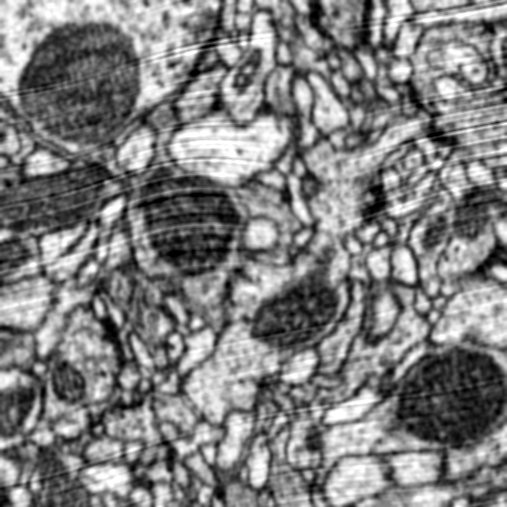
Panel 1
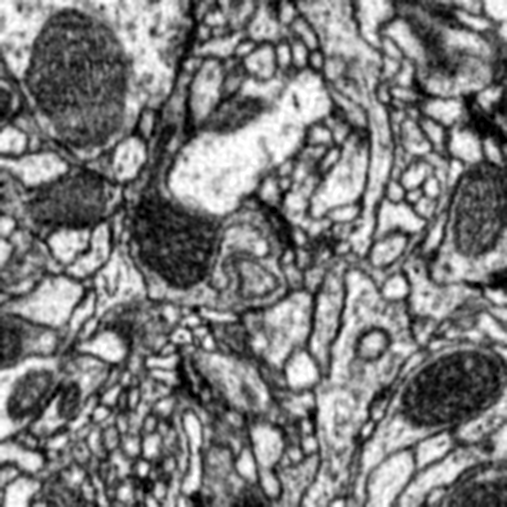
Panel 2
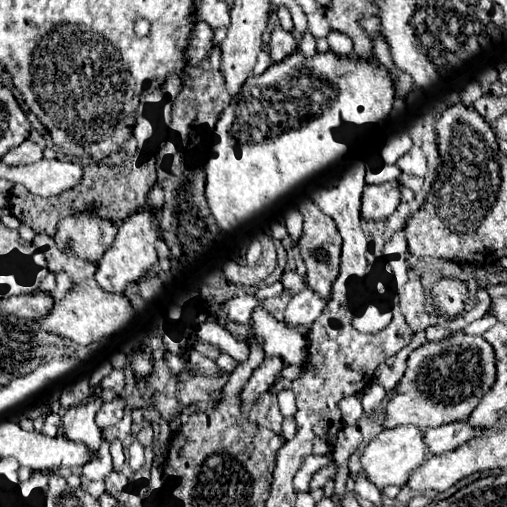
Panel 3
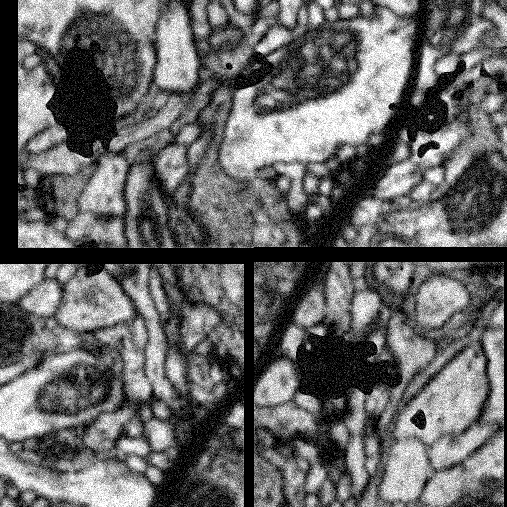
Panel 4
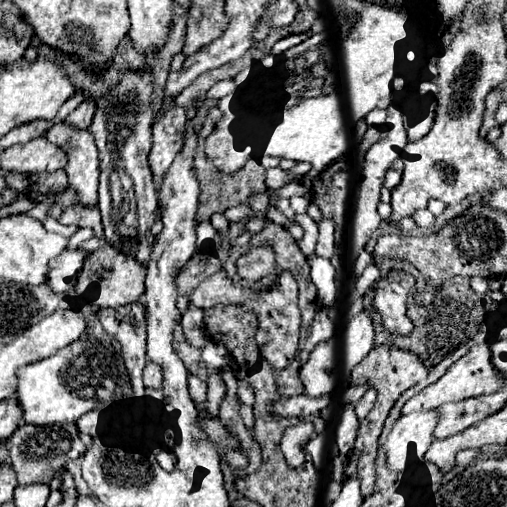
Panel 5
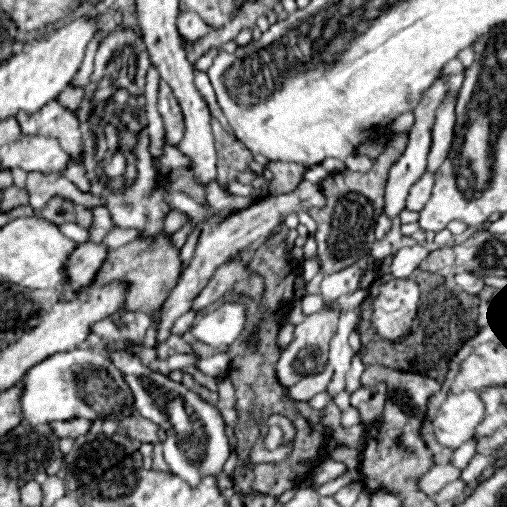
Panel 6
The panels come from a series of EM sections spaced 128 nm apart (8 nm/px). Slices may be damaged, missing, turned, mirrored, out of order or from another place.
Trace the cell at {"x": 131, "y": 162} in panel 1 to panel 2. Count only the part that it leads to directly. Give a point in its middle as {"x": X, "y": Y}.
{"x": 128, "y": 159}

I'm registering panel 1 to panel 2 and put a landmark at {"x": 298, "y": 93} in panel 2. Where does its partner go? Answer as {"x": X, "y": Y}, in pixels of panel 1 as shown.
{"x": 307, "y": 93}

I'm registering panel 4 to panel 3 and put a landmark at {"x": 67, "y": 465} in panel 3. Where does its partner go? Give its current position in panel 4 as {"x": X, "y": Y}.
{"x": 93, "y": 504}

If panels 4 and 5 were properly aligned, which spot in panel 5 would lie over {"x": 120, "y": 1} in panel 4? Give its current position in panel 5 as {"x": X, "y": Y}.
{"x": 102, "y": 3}

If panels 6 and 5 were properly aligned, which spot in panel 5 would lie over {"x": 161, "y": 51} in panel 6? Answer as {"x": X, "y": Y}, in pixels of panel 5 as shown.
{"x": 185, "y": 57}

